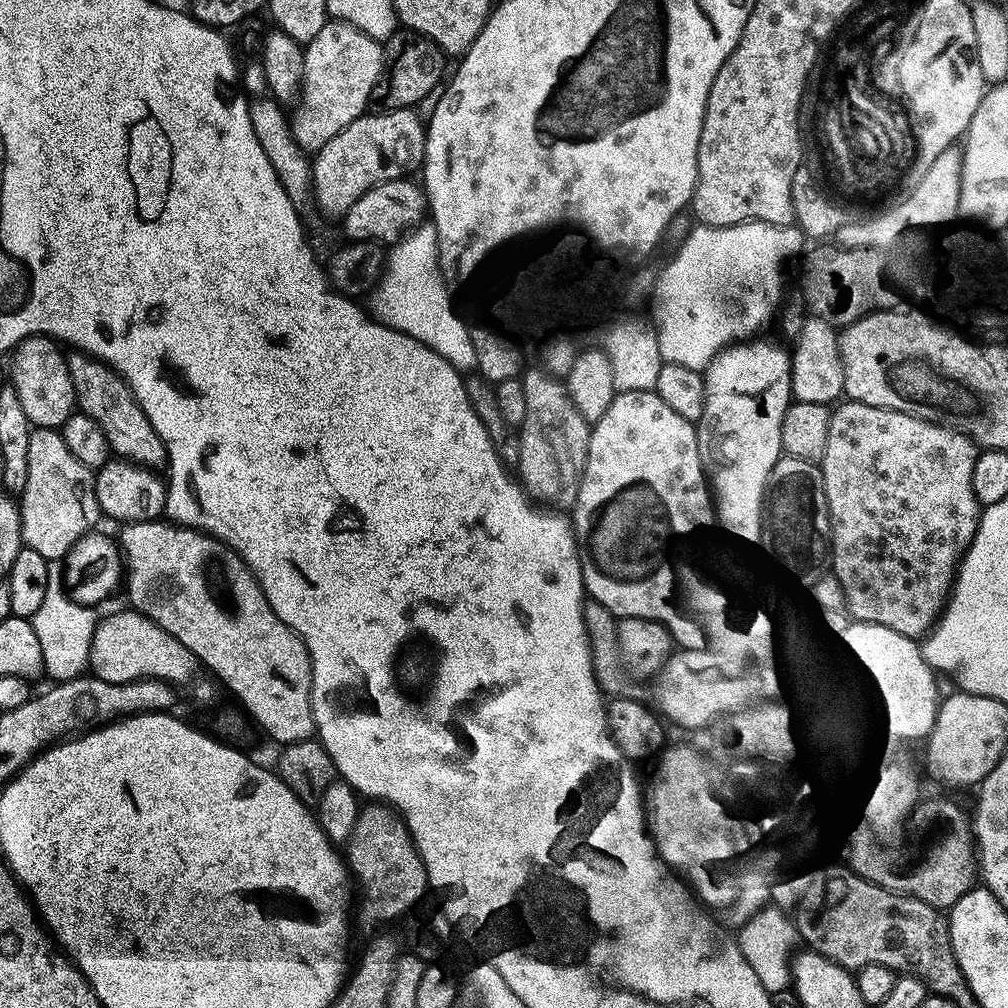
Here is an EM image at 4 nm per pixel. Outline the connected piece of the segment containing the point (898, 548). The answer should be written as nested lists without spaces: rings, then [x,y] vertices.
[[[845,399],[832,408],[830,418],[830,435],[826,437],[826,454],[819,460],[822,478],[826,486],[826,502],[828,503],[828,523],[830,525],[830,564],[831,575],[835,576],[844,592],[844,608],[853,621],[862,624],[890,626],[890,630],[898,630],[898,634],[913,638],[924,638],[936,627],[936,622],[943,612],[956,578],[957,567],[976,536],[976,527],[980,525],[982,505],[976,501],[972,479],[978,455],[978,445],[954,428],[946,428],[942,424],[932,424],[910,414],[902,414],[900,410],[886,410],[882,406],[866,406],[857,400]]]

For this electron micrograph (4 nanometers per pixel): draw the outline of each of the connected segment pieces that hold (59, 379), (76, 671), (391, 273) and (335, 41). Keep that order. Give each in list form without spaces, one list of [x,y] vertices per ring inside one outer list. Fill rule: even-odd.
[[[30,336],[16,345],[11,353],[12,380],[10,386],[26,410],[26,418],[38,428],[63,428],[64,423],[77,411],[74,382],[70,382],[70,370],[64,361],[61,345],[50,336]]]
[[[49,560],[47,588],[42,604],[30,618],[42,647],[44,672],[59,682],[83,675],[87,669],[91,640],[98,623],[97,612],[91,605],[78,604],[69,598],[63,585],[63,563]]]
[[[424,222],[413,228],[404,239],[387,249],[384,273],[380,275],[380,283],[370,296],[371,311],[375,319],[387,328],[423,340],[426,347],[446,358],[446,362],[453,364],[456,369],[472,370],[476,368],[474,332],[468,329],[463,314],[452,301],[452,292],[440,269],[440,260],[442,253],[436,227],[430,222]]]
[[[329,22],[314,34],[303,51],[304,77],[298,93],[300,105],[292,114],[290,112],[290,129],[301,151],[315,154],[338,134],[338,130],[346,130],[354,118],[365,115],[368,99],[380,77],[384,50],[381,41],[372,39],[354,25]]]

